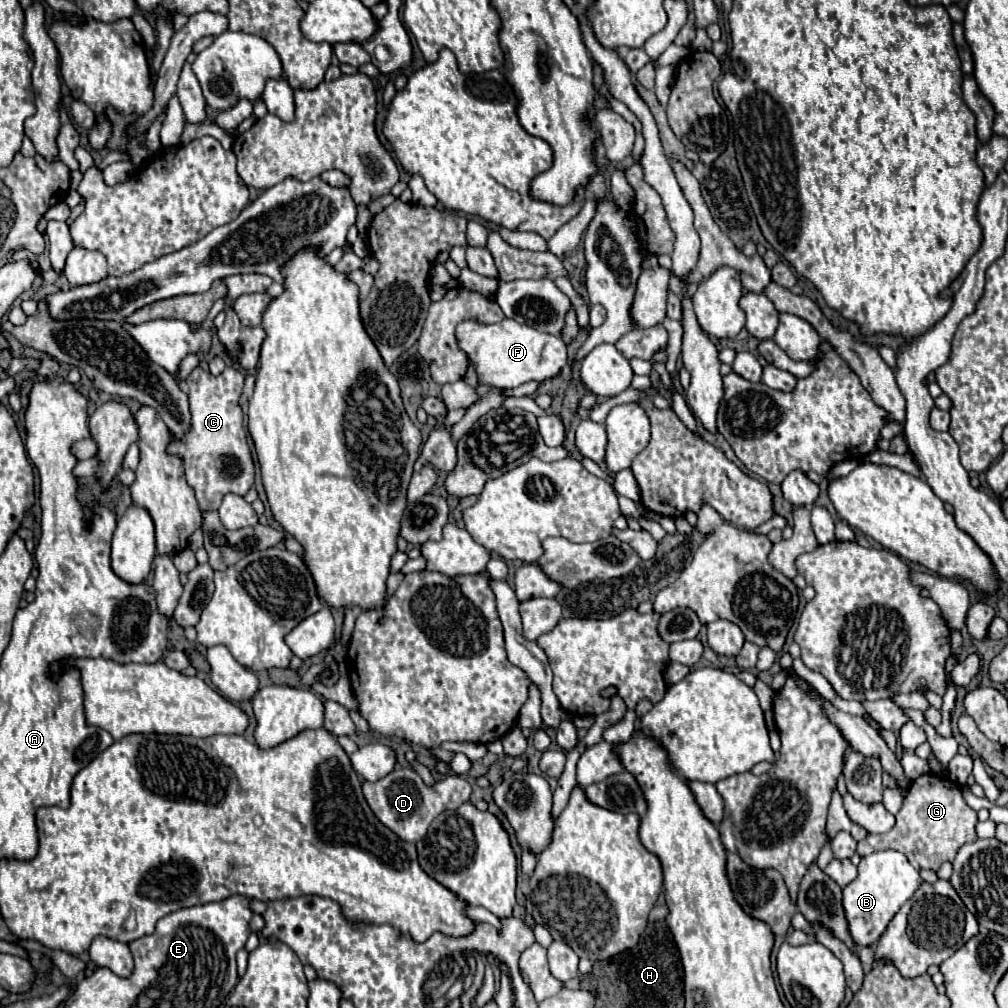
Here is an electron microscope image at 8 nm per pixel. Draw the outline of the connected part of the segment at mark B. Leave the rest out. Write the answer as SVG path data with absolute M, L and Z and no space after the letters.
M879 850L863 856L859 862L857 878L843 888L843 908L855 944L873 946L879 940L879 934L883 934L887 928L887 922L915 894L919 884L921 876L909 864L905 854L897 850Z

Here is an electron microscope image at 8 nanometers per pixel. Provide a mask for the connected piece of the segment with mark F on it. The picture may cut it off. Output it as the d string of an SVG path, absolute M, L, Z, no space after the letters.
M503 318L495 324L483 324L477 320L463 320L455 328L457 346L467 354L469 364L477 372L479 386L517 388L525 382L545 382L557 376L567 366L567 346L553 334L539 332L527 324L519 324L511 318Z

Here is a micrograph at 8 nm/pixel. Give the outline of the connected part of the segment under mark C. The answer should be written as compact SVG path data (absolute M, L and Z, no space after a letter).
M227 366L219 376L195 368L187 378L191 424L183 438L171 436L167 452L183 460L185 480L193 488L201 512L217 510L225 494L245 496L255 482L253 456L243 430L243 412L239 406L243 382L245 374L233 366Z

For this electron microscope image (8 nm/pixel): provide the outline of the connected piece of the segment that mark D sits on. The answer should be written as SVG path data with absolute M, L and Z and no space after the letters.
M399 768L377 782L363 782L363 794L373 814L399 838L417 842L427 834L429 824L445 810L455 810L471 796L471 786L457 774L447 774L435 782L433 788L425 786L421 776L413 768Z

